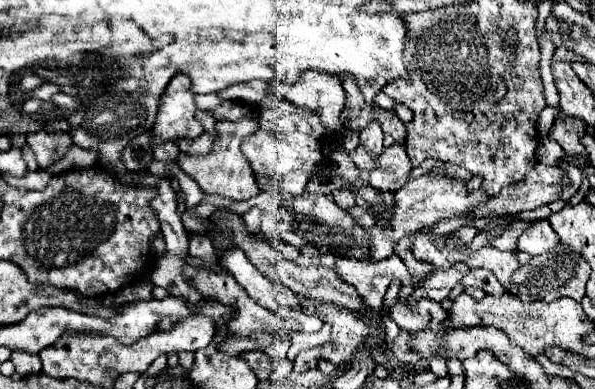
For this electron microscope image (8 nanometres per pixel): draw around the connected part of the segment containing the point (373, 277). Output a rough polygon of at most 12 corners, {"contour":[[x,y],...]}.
{"contour":[[397,254],[373,264],[337,262],[337,276],[355,286],[373,314],[381,314],[391,280],[399,302],[421,284]]}

